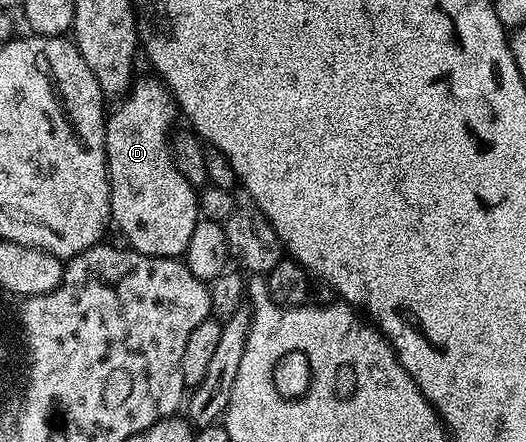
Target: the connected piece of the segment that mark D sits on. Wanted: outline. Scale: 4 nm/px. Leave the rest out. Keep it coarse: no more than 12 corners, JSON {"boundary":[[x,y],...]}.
{"boundary":[[134,79],[105,121],[109,215],[128,247],[184,257],[198,189],[179,109]]}

